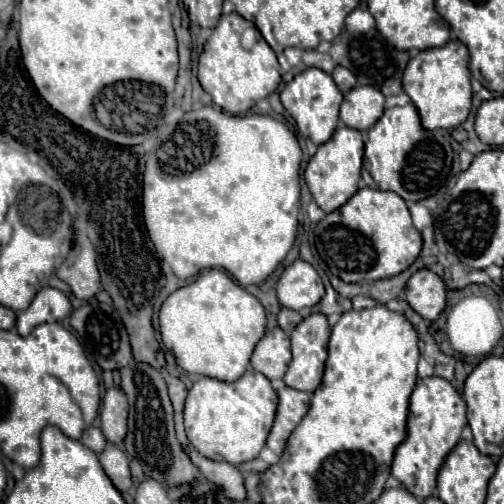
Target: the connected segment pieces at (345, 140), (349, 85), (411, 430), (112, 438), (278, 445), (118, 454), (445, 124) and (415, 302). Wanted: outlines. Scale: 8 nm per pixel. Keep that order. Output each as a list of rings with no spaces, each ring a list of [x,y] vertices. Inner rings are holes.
[[[340,126],[326,144],[318,146],[318,152],[308,162],[308,166],[304,170],[304,180],[306,180],[306,184],[312,192],[314,202],[326,214],[330,214],[332,210],[338,210],[358,190],[358,180],[360,180],[360,170],[362,170],[362,156],[364,156],[362,134],[354,128]]]
[[[336,66],[334,72],[332,72],[332,78],[334,78],[334,82],[336,82],[336,86],[340,88],[342,94],[348,94],[348,90],[352,90],[356,86],[356,76],[348,68]]]
[[[438,376],[418,378],[416,388],[410,396],[408,436],[394,454],[392,476],[418,500],[432,496],[436,488],[438,470],[448,452],[460,442],[464,426],[466,426],[466,402],[452,388],[452,384]]]
[[[108,388],[102,402],[102,432],[108,442],[118,444],[126,434],[126,418],[128,418],[128,400],[120,388]]]
[[[286,386],[286,388],[278,390],[278,398],[280,398],[278,400],[278,412],[276,412],[274,426],[268,434],[266,446],[270,450],[274,450],[276,454],[282,454],[292,430],[300,424],[300,420],[308,412],[310,394]]]
[[[108,446],[108,448],[104,448],[104,452],[98,458],[100,458],[100,464],[102,464],[104,472],[108,474],[108,478],[112,480],[112,484],[120,492],[124,492],[124,490],[128,490],[132,486],[128,458],[126,458],[126,454],[120,448]]]
[[[448,42],[440,48],[422,50],[414,60],[408,62],[404,70],[404,92],[410,96],[418,114],[422,118],[422,126],[426,130],[434,128],[456,128],[460,126],[472,108],[472,86],[470,86],[470,70],[468,70],[468,48],[462,42]]]
[[[422,268],[408,280],[404,296],[422,318],[436,320],[446,304],[446,286],[438,274]]]

